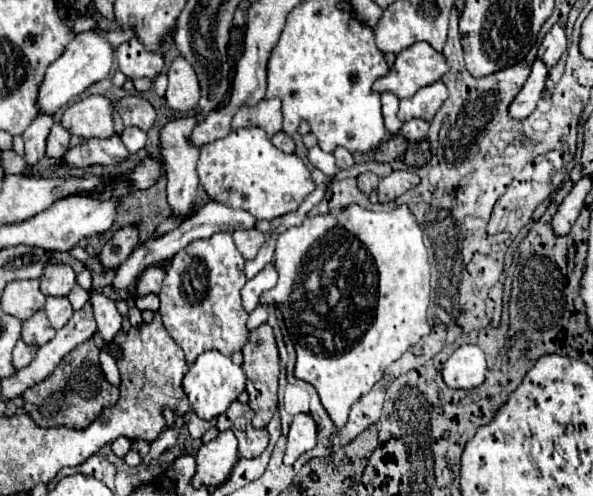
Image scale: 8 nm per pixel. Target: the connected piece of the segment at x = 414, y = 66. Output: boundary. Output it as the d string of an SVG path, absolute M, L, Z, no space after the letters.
M416 42L396 56L394 68L374 82L374 90L412 98L420 88L438 82L448 70L444 54L436 52L428 42Z

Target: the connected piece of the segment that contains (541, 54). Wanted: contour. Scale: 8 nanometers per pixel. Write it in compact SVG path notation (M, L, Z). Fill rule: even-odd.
M554 24L538 48L538 58L550 68L560 60L564 50L566 50L566 30L564 26Z

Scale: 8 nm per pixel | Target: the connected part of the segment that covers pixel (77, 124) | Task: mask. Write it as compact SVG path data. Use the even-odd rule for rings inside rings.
M104 96L74 102L62 116L62 126L80 138L110 138L114 134L114 104Z

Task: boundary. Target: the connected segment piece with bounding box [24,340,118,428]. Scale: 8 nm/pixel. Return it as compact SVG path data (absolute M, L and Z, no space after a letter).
M86 340L82 342L82 346L76 346L70 354L66 354L66 358L62 358L60 366L70 364L72 372L70 378L64 386L64 390L54 392L50 396L40 396L34 388L30 388L32 396L28 398L28 390L24 394L24 410L32 416L32 420L40 426L52 428L52 426L66 426L66 428L86 428L90 426L90 422L106 408L106 406L114 406L118 400L118 386L110 384L104 376L104 372L100 370L100 348L94 344L94 340Z

